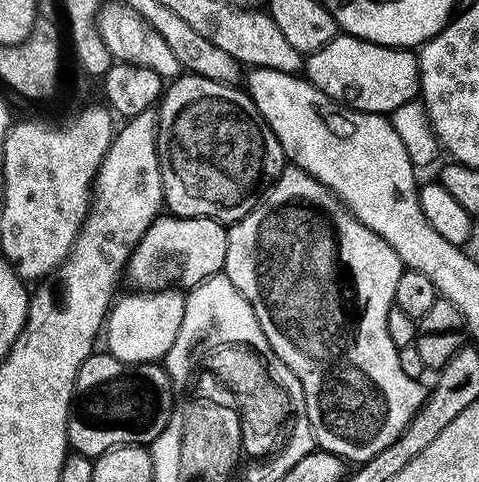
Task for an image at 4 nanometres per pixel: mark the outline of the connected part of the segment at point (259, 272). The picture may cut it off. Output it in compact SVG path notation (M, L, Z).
M284 166L278 179L271 184L271 190L260 199L251 212L243 219L238 219L227 227L227 244L225 245L225 261L223 271L227 279L235 286L238 295L250 305L252 315L257 317L261 329L271 346L271 355L280 359L301 381L303 390L302 410L309 414L309 425L311 426L311 438L322 450L340 455L344 461L356 459L356 464L362 465L367 460L372 459L381 449L393 445L397 437L413 421L413 417L423 408L425 398L425 387L418 379L411 379L408 374L401 369L398 360L400 348L393 345L389 337L389 325L387 318L395 302L397 293L397 281L402 277L405 266L399 259L393 248L386 243L382 237L378 236L373 229L369 229L351 211L344 207L343 203L336 198L334 192L313 178L309 173L300 171L296 166Z

